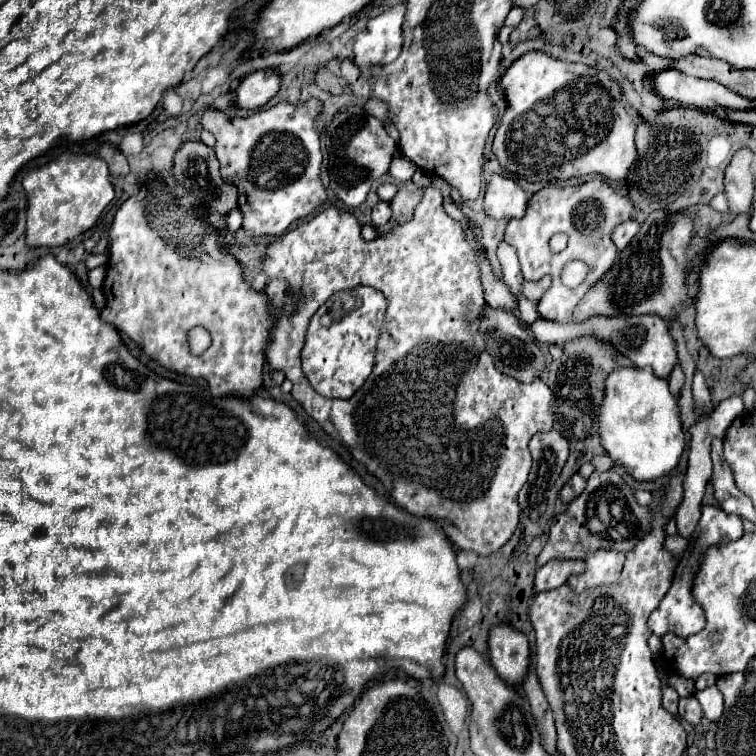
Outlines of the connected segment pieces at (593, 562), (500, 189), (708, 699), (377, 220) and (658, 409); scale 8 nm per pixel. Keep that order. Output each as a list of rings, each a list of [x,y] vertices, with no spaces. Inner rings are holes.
[[[595,550],[589,552],[583,562],[585,562],[585,572],[577,576],[569,576],[567,584],[573,588],[575,594],[581,594],[591,588],[599,586],[609,586],[619,580],[621,566],[623,566],[625,554],[615,552],[615,550]]]
[[[493,174],[485,192],[485,214],[491,218],[523,218],[529,196],[509,176]]]
[[[711,686],[711,688],[705,688],[705,690],[697,692],[695,698],[699,700],[707,720],[717,720],[721,716],[721,712],[723,712],[723,696],[719,694],[717,686]]]
[[[377,202],[377,206],[371,212],[371,224],[375,228],[381,228],[381,226],[385,226],[389,222],[389,216],[391,216],[389,204],[387,202]]]
[[[617,368],[611,372],[599,414],[599,434],[613,462],[621,464],[635,480],[655,482],[667,476],[679,464],[685,448],[679,406],[669,392],[669,382],[653,376],[649,368]]]

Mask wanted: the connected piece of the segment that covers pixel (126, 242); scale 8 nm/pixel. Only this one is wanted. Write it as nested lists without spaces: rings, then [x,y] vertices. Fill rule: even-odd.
[[[171,170],[151,174],[139,186],[139,192],[119,206],[109,230],[109,260],[103,284],[107,306],[101,312],[101,318],[129,336],[163,368],[183,376],[203,378],[209,384],[213,398],[237,396],[251,400],[257,390],[263,388],[263,348],[269,344],[273,326],[271,304],[263,290],[253,290],[243,278],[241,264],[225,252],[219,232],[205,216],[195,212],[195,208],[195,198],[181,188]],[[195,326],[203,326],[213,340],[201,356],[189,352],[187,332]]]

